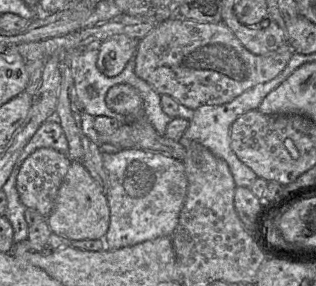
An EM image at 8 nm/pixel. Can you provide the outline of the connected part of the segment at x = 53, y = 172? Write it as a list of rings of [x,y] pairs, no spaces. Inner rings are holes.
[[[39,148],[23,162],[16,180],[21,202],[44,217],[52,212],[72,160],[52,148]]]

